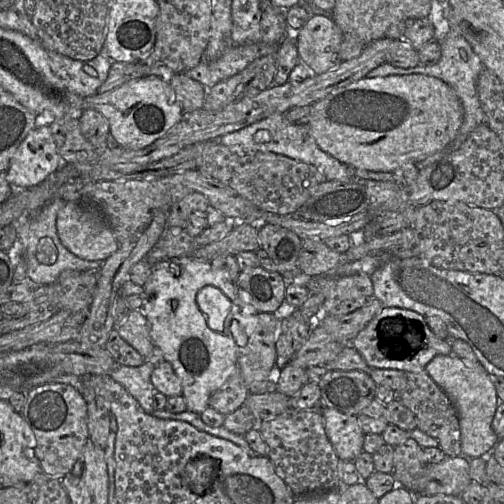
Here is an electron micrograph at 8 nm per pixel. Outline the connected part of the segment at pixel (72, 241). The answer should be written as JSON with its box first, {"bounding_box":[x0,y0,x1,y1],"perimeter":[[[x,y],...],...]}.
{"bounding_box":[56,201,119,262],"perimeter":[[[80,201],[65,202],[58,211],[56,228],[61,243],[70,252],[86,260],[103,262],[119,247],[112,229],[102,214],[95,207],[84,205]]]}

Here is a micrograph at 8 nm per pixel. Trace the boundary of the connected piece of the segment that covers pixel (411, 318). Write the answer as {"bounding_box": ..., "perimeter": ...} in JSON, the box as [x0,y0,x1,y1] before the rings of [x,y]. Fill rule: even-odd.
{"bounding_box":[350,307,452,372],"perimeter":[[[383,307],[350,343],[372,369],[395,369],[419,372],[437,355],[452,354],[451,340],[438,338],[426,322],[426,317],[413,310]]]}

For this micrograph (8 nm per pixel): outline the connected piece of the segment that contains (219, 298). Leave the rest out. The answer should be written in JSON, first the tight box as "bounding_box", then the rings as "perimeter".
{"bounding_box":[197,286,232,332],"perimeter":[[[204,286],[197,294],[197,304],[206,316],[210,329],[223,332],[225,320],[232,309],[232,302],[217,287]]]}

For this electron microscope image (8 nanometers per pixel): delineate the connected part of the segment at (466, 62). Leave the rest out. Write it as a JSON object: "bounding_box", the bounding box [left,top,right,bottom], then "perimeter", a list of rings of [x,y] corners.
{"bounding_box":[366,30,485,169],"perimeter":[[[451,30],[448,32],[446,38],[441,41],[440,47],[441,58],[435,65],[418,65],[413,68],[399,68],[386,62],[372,69],[366,75],[368,78],[374,78],[389,75],[425,74],[439,78],[447,83],[459,97],[463,106],[464,116],[462,124],[455,138],[442,150],[428,156],[422,161],[416,162],[415,165],[417,169],[425,168],[442,159],[444,156],[450,154],[451,152],[457,150],[477,126],[485,123],[485,115],[482,110],[477,91],[478,78],[484,69],[484,65],[481,62],[479,56],[474,52],[471,45],[461,35],[456,32],[452,32]]]}

